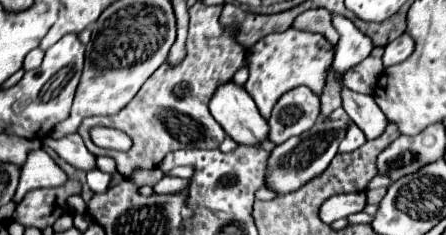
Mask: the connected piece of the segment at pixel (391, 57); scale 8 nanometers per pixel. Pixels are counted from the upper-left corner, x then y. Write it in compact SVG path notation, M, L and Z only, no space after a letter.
M403 33L401 37L397 37L395 41L391 41L391 43L385 47L383 63L385 63L385 67L395 65L395 63L401 63L401 61L405 61L413 51L415 51L415 41L411 39L411 35Z

